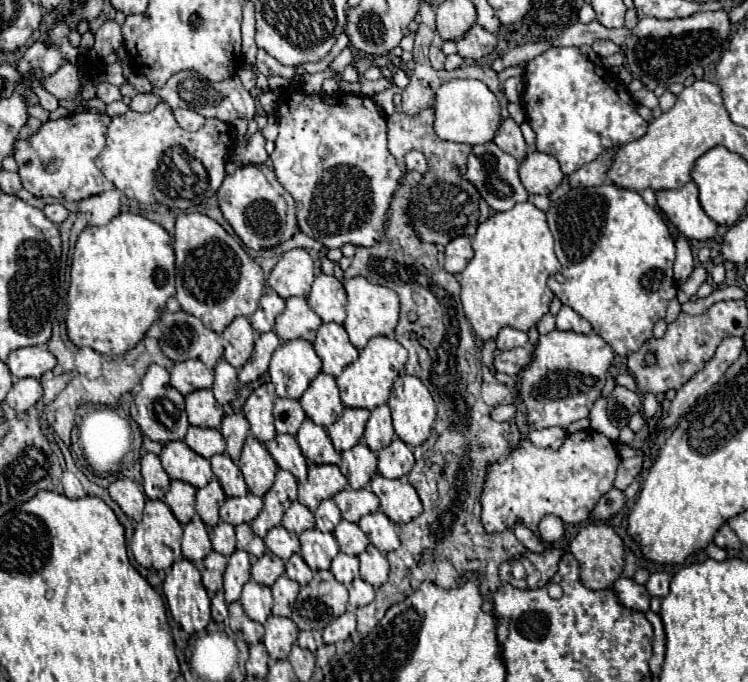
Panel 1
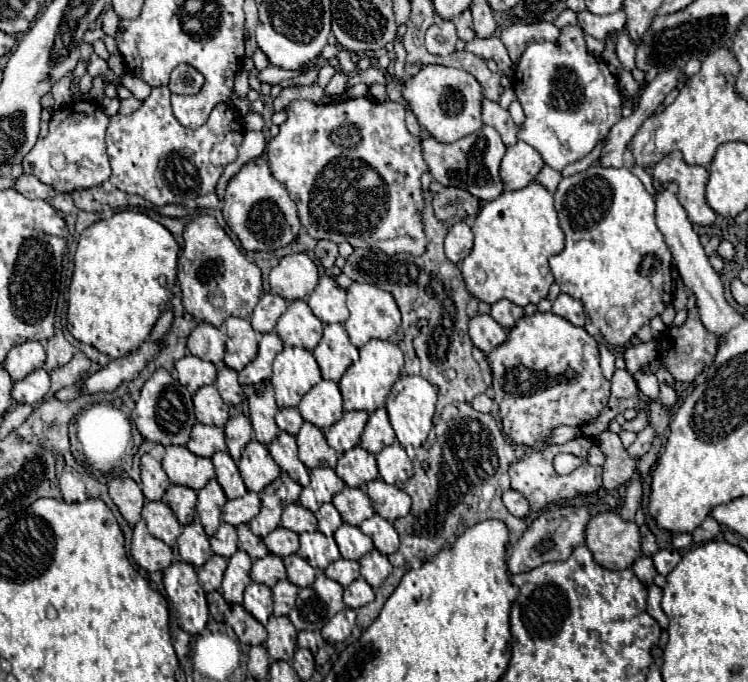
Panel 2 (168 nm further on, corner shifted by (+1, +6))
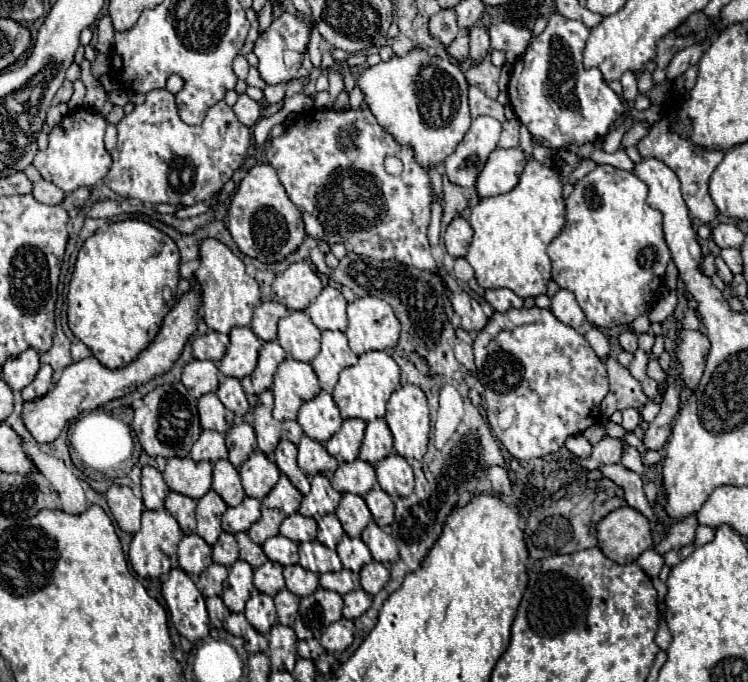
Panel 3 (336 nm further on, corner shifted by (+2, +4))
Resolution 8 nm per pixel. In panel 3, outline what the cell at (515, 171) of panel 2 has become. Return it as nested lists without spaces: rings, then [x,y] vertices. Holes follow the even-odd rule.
[[[496,148],[476,178],[476,194],[480,198],[506,194],[518,184],[518,176],[526,166],[526,154],[520,148]]]

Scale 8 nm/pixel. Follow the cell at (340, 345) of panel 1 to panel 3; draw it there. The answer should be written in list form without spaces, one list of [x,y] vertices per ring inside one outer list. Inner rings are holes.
[[[322,332],[322,350],[320,354],[310,362],[318,380],[320,388],[328,394],[332,394],[338,376],[344,368],[354,366],[358,362],[358,356],[350,350],[348,338],[344,332]]]

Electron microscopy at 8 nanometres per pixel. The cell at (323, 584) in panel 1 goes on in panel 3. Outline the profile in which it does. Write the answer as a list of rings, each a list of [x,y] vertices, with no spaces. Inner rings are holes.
[[[318,588],[314,594],[300,600],[300,612],[294,622],[294,632],[298,640],[320,638],[322,632],[336,620],[342,618],[342,596]]]

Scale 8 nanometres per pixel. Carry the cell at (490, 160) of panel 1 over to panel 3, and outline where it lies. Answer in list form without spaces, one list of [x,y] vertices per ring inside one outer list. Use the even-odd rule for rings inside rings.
[[[478,116],[458,144],[456,152],[444,160],[444,172],[450,182],[474,188],[474,180],[482,170],[488,154],[496,148],[502,124],[492,116]]]

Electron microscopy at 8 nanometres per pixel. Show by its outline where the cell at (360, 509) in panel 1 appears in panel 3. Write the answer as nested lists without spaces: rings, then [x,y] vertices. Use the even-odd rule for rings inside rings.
[[[344,494],[340,506],[336,508],[336,516],[342,522],[342,528],[348,536],[358,538],[360,532],[372,522],[372,514],[362,496]]]

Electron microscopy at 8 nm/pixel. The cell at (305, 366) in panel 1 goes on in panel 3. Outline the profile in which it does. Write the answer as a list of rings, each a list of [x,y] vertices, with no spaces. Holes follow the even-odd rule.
[[[286,356],[286,360],[278,366],[274,374],[274,418],[278,422],[296,420],[300,406],[320,392],[322,390],[312,366],[306,362],[298,362],[292,356]]]

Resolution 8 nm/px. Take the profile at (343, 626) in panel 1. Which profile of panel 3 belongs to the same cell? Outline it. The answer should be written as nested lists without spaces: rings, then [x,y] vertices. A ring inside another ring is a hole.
[[[342,618],[328,626],[328,630],[322,634],[320,642],[328,652],[344,652],[354,640],[352,634],[354,634],[354,622]]]

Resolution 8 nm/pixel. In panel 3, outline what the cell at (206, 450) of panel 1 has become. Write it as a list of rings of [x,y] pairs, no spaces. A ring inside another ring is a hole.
[[[202,430],[200,440],[192,446],[190,458],[194,462],[216,462],[216,460],[228,458],[224,434],[214,432],[214,430]]]

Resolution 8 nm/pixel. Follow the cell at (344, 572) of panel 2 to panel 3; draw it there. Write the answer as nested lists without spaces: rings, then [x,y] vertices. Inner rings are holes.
[[[346,570],[322,574],[320,576],[320,586],[326,588],[326,590],[334,590],[340,596],[344,596],[344,594],[348,594],[348,592],[352,592],[356,588],[354,586],[354,578],[352,578],[352,572],[346,572]]]

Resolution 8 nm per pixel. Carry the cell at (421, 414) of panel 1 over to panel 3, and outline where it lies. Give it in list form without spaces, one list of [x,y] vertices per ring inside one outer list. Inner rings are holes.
[[[406,384],[394,390],[386,406],[386,424],[394,436],[394,450],[402,458],[420,460],[430,436],[430,412],[424,392]]]

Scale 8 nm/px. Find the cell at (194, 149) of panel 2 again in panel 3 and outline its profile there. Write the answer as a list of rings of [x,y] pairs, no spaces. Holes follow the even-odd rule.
[[[152,90],[146,102],[120,120],[118,144],[112,152],[112,168],[104,178],[122,198],[138,198],[148,204],[184,204],[192,206],[212,198],[234,174],[232,164],[240,168],[250,150],[250,130],[236,118],[222,100],[214,104],[200,126],[184,124],[176,112],[174,96],[168,90]]]

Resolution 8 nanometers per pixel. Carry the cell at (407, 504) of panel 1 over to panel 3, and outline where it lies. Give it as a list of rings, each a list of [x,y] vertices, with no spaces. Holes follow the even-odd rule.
[[[376,484],[368,494],[366,494],[366,504],[374,516],[374,522],[380,526],[380,528],[386,528],[392,524],[394,520],[394,502],[392,498]]]

